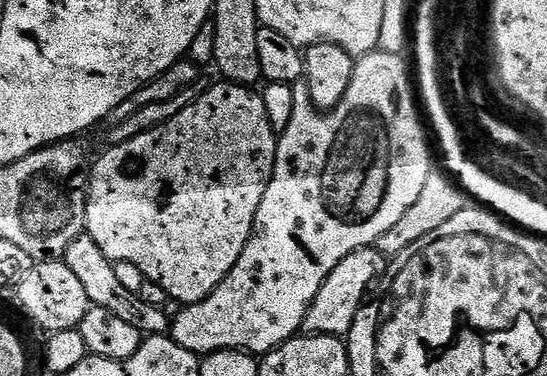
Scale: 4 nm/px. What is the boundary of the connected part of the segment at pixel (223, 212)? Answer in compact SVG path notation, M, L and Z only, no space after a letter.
M209 84L208 90L197 101L190 103L190 107L186 107L186 111L178 111L178 115L174 115L174 119L170 119L142 135L134 135L134 139L130 139L126 143L105 148L105 153L97 161L95 158L88 179L87 236L92 237L94 243L98 243L98 247L111 261L114 263L125 261L126 264L133 265L142 276L149 277L162 292L169 293L174 300L180 301L181 306L196 305L199 301L205 301L224 282L225 275L234 267L234 263L238 263L238 255L242 255L248 242L248 236L252 234L254 219L258 215L258 207L262 203L262 195L266 195L266 187L270 183L274 171L278 134L270 127L270 119L266 115L263 96L246 85L219 84Z

